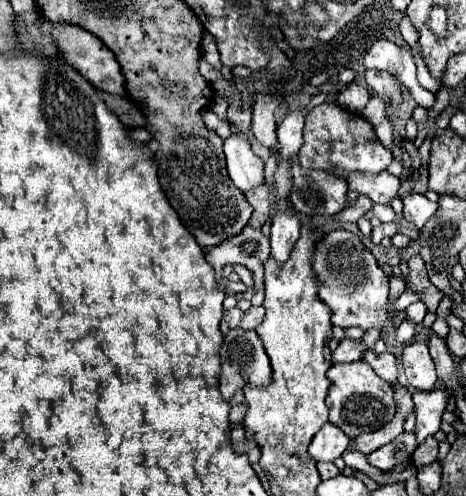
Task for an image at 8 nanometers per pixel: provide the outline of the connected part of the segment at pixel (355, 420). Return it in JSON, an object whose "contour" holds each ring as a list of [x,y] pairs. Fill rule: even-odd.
{"contour":[[[358,360],[350,364],[332,364],[328,368],[328,378],[332,380],[326,396],[326,404],[330,408],[330,422],[342,428],[348,438],[378,430],[394,418],[394,388],[386,380],[382,380],[366,362]]]}

